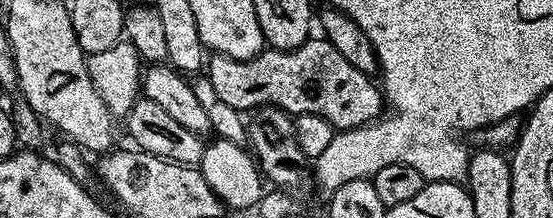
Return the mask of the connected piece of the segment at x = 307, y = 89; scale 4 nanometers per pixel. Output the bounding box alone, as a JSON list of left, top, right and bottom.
[208,38,384,130]

